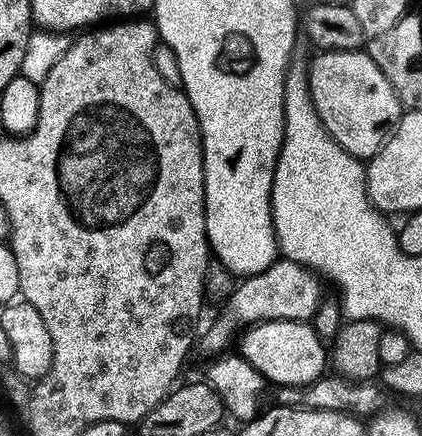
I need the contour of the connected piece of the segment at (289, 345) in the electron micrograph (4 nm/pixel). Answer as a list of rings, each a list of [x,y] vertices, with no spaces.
[[[266,321],[249,326],[243,332],[244,340],[238,347],[245,364],[258,373],[262,373],[269,384],[276,383],[277,388],[305,388],[325,374],[330,363],[330,355],[324,351],[325,340],[316,331],[311,322],[298,321]]]

